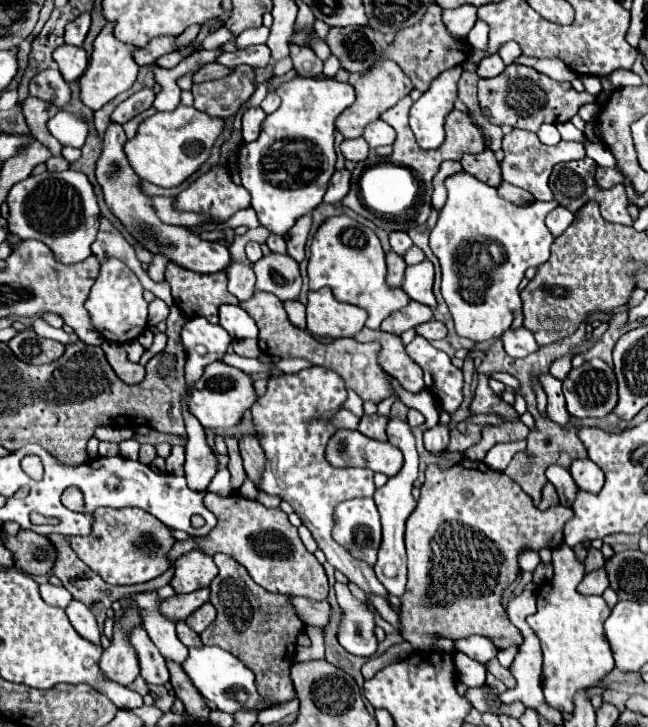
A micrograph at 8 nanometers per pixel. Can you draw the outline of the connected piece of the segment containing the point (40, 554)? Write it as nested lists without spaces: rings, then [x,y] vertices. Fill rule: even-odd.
[[[20,530],[16,536],[4,536],[4,546],[12,550],[16,566],[30,576],[50,576],[56,562],[56,548],[50,538],[34,530]]]

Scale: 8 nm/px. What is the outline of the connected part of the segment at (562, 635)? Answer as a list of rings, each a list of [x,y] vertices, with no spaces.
[[[562,544],[556,550],[552,550],[552,566],[554,566],[554,578],[550,584],[544,584],[538,588],[538,612],[534,616],[528,616],[526,622],[528,626],[536,632],[540,644],[542,644],[542,654],[544,654],[544,698],[546,704],[556,708],[556,710],[574,710],[572,698],[576,696],[578,690],[586,690],[590,686],[596,686],[604,680],[608,672],[614,670],[614,658],[612,650],[608,644],[608,638],[604,634],[604,622],[610,614],[610,608],[606,606],[602,596],[582,596],[576,588],[584,578],[584,566],[576,560],[574,552],[570,546]]]

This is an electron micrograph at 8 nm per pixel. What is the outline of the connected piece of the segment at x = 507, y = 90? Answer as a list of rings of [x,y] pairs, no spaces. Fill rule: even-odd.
[[[510,64],[506,70],[494,78],[480,78],[478,80],[478,100],[482,112],[488,116],[492,124],[508,124],[512,128],[524,128],[538,132],[544,122],[560,124],[568,122],[582,104],[594,102],[596,98],[588,92],[576,92],[572,84],[564,86],[534,68],[522,64]]]

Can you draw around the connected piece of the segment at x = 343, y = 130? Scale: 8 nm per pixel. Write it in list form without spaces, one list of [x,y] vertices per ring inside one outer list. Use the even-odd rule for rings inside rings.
[[[378,60],[370,72],[366,72],[364,76],[358,78],[358,82],[354,84],[356,90],[356,102],[354,106],[348,106],[338,118],[336,118],[336,130],[344,136],[344,138],[360,138],[362,130],[366,124],[378,120],[388,108],[392,108],[394,104],[398,104],[400,98],[404,98],[410,90],[412,90],[412,82],[410,78],[400,70],[398,64],[394,64],[392,60]]]

